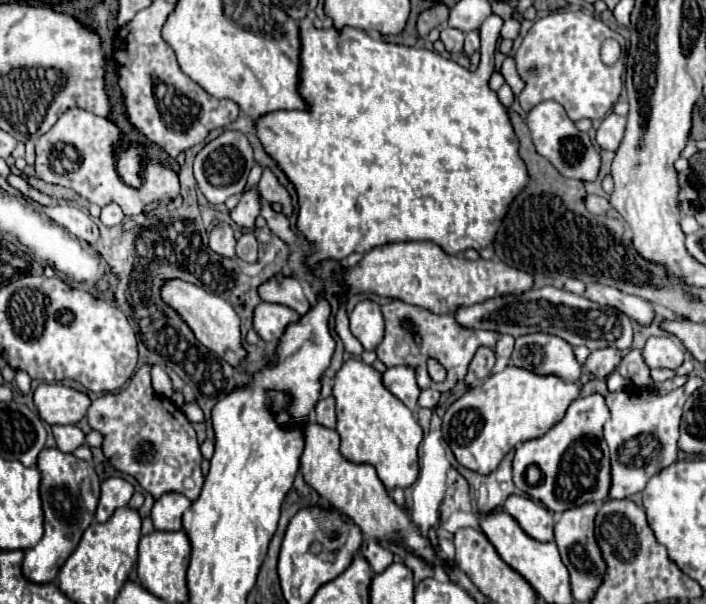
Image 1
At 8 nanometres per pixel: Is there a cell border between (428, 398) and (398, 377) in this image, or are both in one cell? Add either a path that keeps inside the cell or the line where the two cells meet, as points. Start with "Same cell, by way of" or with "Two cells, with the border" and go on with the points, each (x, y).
Two cells, with the border (420, 409), (420, 407), (418, 406), (418, 398), (420, 397), (421, 389)

